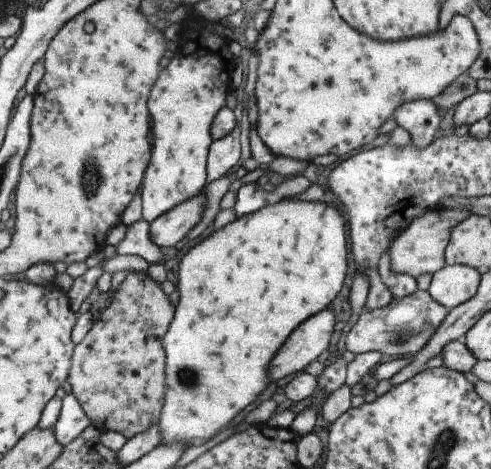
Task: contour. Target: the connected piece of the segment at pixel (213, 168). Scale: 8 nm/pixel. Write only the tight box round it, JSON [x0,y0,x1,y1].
[206,127,244,182]

